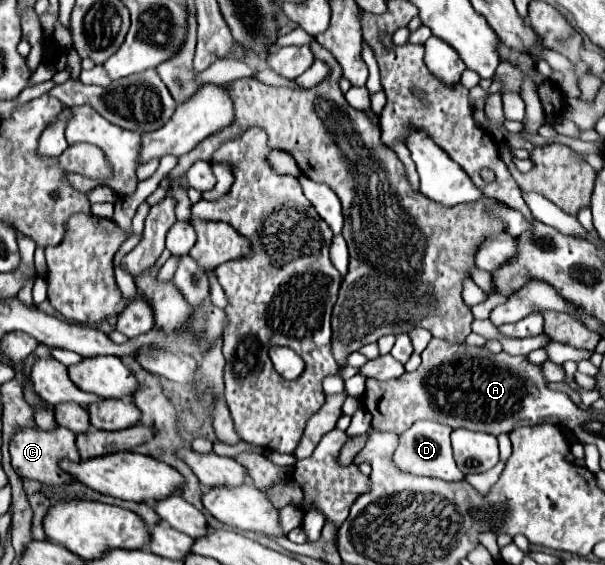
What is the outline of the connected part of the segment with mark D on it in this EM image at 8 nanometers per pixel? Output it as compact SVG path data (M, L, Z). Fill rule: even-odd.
M418 421L408 431L400 435L400 445L394 451L394 465L412 475L426 475L426 477L438 477L444 481L462 481L464 473L456 467L456 461L452 457L452 445L450 445L450 433L452 429L448 425L440 425L436 421Z

